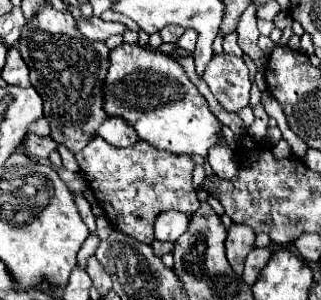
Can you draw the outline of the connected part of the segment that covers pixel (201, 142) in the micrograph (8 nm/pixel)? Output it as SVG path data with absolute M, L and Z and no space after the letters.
M121 43L109 53L109 71L103 83L103 111L107 117L119 117L131 125L141 141L149 145L175 153L175 155L201 155L205 157L209 147L217 143L217 133L221 131L219 119L209 111L205 97L189 81L181 65L163 53L151 53L145 47Z

